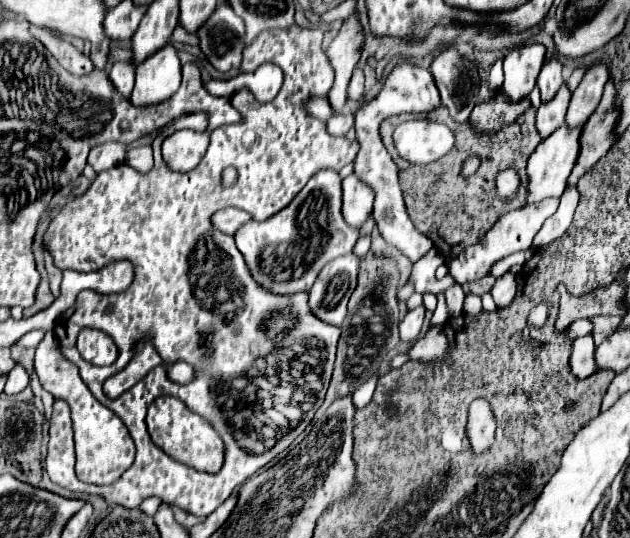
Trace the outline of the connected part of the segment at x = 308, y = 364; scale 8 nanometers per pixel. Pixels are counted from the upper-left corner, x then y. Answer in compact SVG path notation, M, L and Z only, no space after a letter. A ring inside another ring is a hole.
M291 25L287 29L279 31L263 31L257 35L257 39L249 45L243 47L243 61L239 65L241 73L247 73L256 69L256 64L273 63L281 67L285 81L281 87L281 93L269 101L269 103L259 103L253 99L253 93L249 89L241 89L231 97L231 105L243 115L243 121L237 127L221 127L215 129L211 135L211 145L207 149L207 155L203 161L187 173L175 173L171 171L163 157L161 157L161 143L167 135L179 131L179 129L193 129L193 131L205 131L207 127L207 113L191 113L175 119L167 127L163 127L157 137L153 139L153 149L155 149L155 167L141 175L127 163L117 165L113 169L101 171L93 185L73 201L65 203L61 211L51 219L43 245L51 253L55 267L61 271L73 269L73 271L95 271L101 269L113 261L129 261L135 267L135 279L129 285L129 289L115 293L115 295L95 295L95 291L81 291L77 295L75 311L73 311L73 321L63 323L63 333L55 333L63 355L75 363L79 369L79 375L83 383L89 387L93 397L111 409L129 429L135 445L137 445L137 459L131 465L129 471L121 475L119 481L113 485L96 486L88 483L81 483L75 475L75 446L73 440L73 428L71 420L71 410L66 401L55 399L53 404L53 415L49 419L51 423L51 439L49 439L49 449L45 457L45 467L53 483L69 489L69 491L81 491L89 495L101 495L109 505L123 505L127 509L135 509L143 503L147 497L159 497L169 505L177 505L187 513L193 513L197 517L207 517L213 513L237 487L241 487L253 473L257 473L261 467L265 467L269 461L273 461L283 449L287 449L295 437L311 423L315 411L321 407L331 373L333 373L333 363L335 363L335 351L337 351L337 341L339 341L339 327L323 323L319 317L315 317L309 307L307 307L307 293L295 293L295 295L275 295L259 287L255 279L249 275L249 267L241 255L241 251L235 247L235 241L221 233L217 227L213 227L211 217L215 211L227 207L237 207L247 211L257 221L264 221L279 213L291 199L305 187L311 175L315 175L319 169L335 169L341 171L347 163L353 163L359 143L357 141L347 141L345 137L333 137L327 133L325 123L315 119L305 111L305 105L311 97L327 97L329 89L333 87L333 69L325 61L325 53L321 49L323 41L323 31L319 29L303 29L299 25ZM225 167L235 167L237 169L237 181L235 185L225 187L221 183L221 173ZM113 305L113 313L105 313L105 307ZM83 327L91 329L101 329L107 335L113 337L117 349L119 349L119 359L117 363L109 367L98 367L85 361L76 348L76 339L79 331ZM139 339L151 339L155 351L163 357L165 363L177 363L185 361L189 365L197 365L197 379L189 385L179 385L171 381L165 375L163 367L153 369L145 379L141 379L137 385L133 385L129 391L125 391L119 399L109 399L103 395L101 387L107 377L115 375L121 371L131 357L135 355L133 343ZM159 395L175 395L183 399L183 403L203 415L211 425L217 429L221 439L225 441L225 465L217 475L201 473L195 471L189 465L183 465L169 457L165 451L161 451L149 437L147 425L145 425L145 415L147 407L153 403L155 397ZM263 427L267 427L267 437ZM247 445L267 445L263 453L255 453Z

